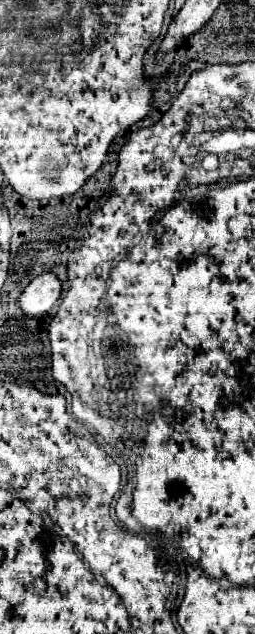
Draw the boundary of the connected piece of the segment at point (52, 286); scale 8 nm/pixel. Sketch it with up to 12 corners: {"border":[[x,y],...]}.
{"border":[[53,273],[35,277],[19,295],[25,317],[53,309],[61,283]]}

